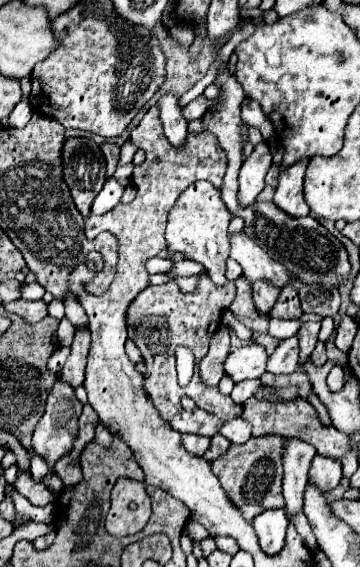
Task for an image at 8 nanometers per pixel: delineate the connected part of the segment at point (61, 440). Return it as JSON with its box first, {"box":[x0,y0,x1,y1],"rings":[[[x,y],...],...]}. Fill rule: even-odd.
{"box":[32,378,82,466],"rings":[[[60,378],[54,382],[48,400],[46,400],[46,412],[44,416],[38,420],[36,430],[34,430],[34,438],[32,438],[32,450],[40,456],[44,456],[48,460],[50,466],[54,466],[54,462],[58,458],[62,458],[66,452],[70,452],[72,442],[76,438],[78,432],[78,416],[82,412],[82,402],[74,396],[74,388],[68,382],[62,382]]]}

